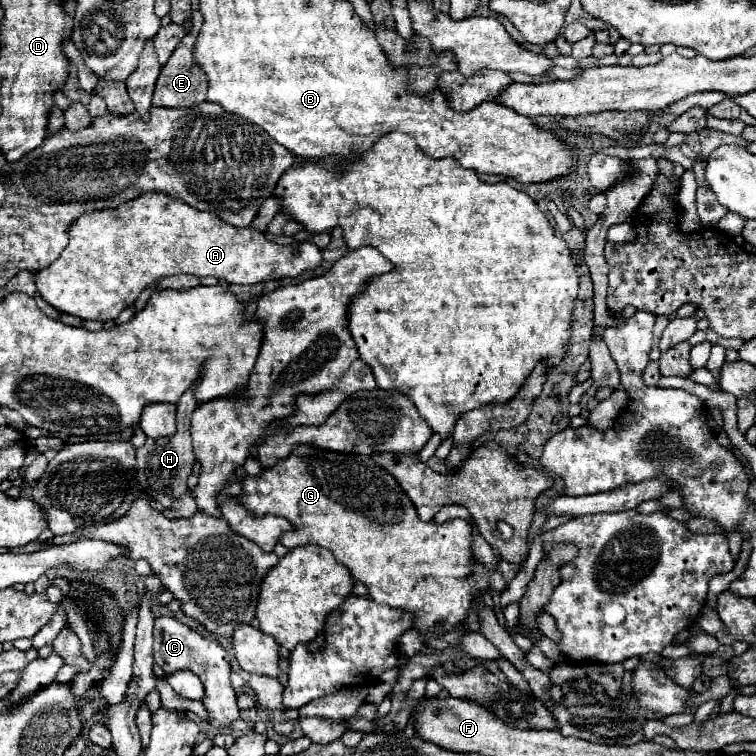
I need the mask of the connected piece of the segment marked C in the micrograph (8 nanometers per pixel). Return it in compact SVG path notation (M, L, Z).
M160 616L154 622L154 662L164 670L172 672L178 668L188 668L192 670L204 684L206 698L202 698L202 704L208 712L208 720L214 728L226 728L234 720L238 720L238 706L236 706L236 692L230 684L230 662L228 662L228 652L214 640L200 636L198 632L192 632L188 626L180 624L174 618Z

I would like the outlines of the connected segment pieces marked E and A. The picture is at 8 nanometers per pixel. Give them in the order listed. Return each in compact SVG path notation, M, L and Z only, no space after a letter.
M194 10L194 24L192 24L192 32L188 32L184 36L184 40L180 42L180 46L174 50L172 58L168 60L168 64L162 68L160 78L156 82L156 90L154 90L154 106L164 106L164 108L188 108L188 106L196 106L200 102L206 100L206 78L204 72L200 70L196 58L194 58L194 42L196 42L196 34L202 26L202 14L198 14L198 10Z
M146 192L132 202L124 202L116 210L100 210L86 214L74 222L70 234L70 244L60 254L56 262L34 274L38 294L56 310L78 316L82 320L116 320L118 314L132 306L142 290L156 284L164 276L192 274L192 276L214 276L226 280L228 284L258 284L268 280L296 278L302 272L316 270L322 264L320 250L310 242L294 242L290 246L280 246L264 238L262 232L254 228L236 228L222 222L212 212L200 212L186 202L174 200L164 192Z

